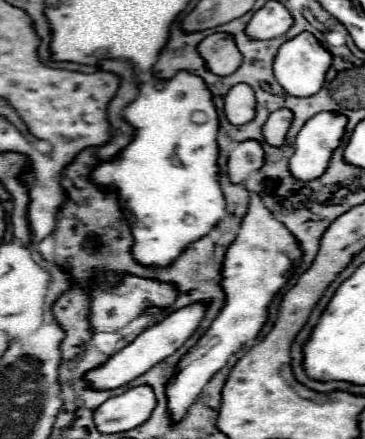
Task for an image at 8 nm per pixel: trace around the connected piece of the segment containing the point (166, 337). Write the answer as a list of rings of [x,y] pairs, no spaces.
[[[190,304],[186,308],[180,308],[180,310],[174,310],[170,312],[162,322],[146,328],[142,334],[138,334],[128,346],[124,346],[120,352],[112,354],[106,364],[86,372],[86,380],[90,382],[90,388],[94,390],[112,390],[112,388],[120,388],[128,382],[132,382],[134,378],[142,376],[144,372],[148,372],[154,364],[162,362],[164,358],[168,358],[172,352],[176,352],[192,334],[194,330],[198,328],[202,316],[204,316],[204,310],[206,306],[204,304]]]

